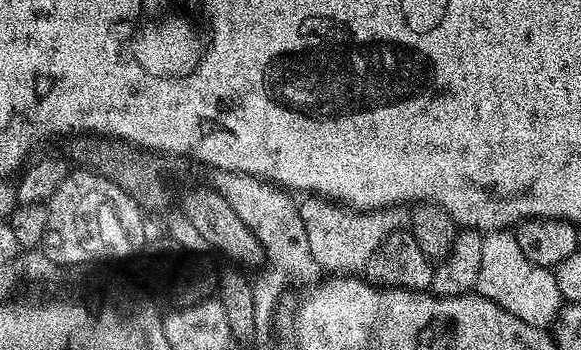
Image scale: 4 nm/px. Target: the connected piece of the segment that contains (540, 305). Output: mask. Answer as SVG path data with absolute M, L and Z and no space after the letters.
M508 230L489 231L483 237L482 260L476 290L480 296L496 302L502 309L515 314L516 318L537 328L551 327L564 306L553 271L529 262L514 233Z

